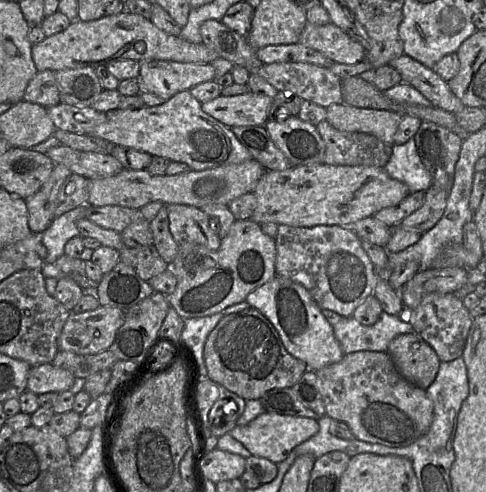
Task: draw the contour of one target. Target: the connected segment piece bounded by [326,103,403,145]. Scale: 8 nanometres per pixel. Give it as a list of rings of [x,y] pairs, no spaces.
[[[342,104],[326,107],[326,121],[344,132],[367,133],[394,145],[394,135],[403,115],[388,110],[358,108]]]

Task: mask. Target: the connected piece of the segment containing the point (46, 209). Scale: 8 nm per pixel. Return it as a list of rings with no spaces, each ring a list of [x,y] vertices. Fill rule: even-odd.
[[[56,164],[48,180],[33,195],[25,199],[28,226],[32,233],[42,233],[54,219],[59,190],[72,172],[63,164]]]

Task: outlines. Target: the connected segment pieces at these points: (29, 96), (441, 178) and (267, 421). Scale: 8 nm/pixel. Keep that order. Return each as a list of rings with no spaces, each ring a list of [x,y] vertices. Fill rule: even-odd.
[[[51,70],[37,72],[29,81],[23,100],[44,107],[59,104],[60,96],[55,72]]]
[[[422,122],[413,139],[417,154],[432,177],[432,185],[450,192],[463,140],[431,122]]]
[[[264,412],[244,426],[236,425],[229,434],[252,455],[278,464],[288,457],[294,447],[308,440],[318,430],[319,424],[315,419]]]

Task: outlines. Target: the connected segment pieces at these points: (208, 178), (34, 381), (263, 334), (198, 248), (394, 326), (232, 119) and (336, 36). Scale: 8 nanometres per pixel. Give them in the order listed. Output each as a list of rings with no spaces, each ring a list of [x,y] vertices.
[[[250,159],[239,164],[230,164],[217,168],[206,169],[202,171],[191,170],[187,173],[175,175],[152,175],[144,170],[123,169],[119,173],[105,178],[93,179],[89,181],[89,198],[88,204],[92,206],[117,205],[122,207],[139,210],[144,205],[151,202],[162,202],[164,205],[184,204],[201,208],[205,205],[226,205],[235,198],[246,194],[253,193],[259,179],[266,172],[266,169],[255,159]]]
[[[52,363],[31,367],[27,379],[27,390],[40,395],[47,392],[62,393],[71,389],[75,376],[68,370]]]
[[[256,308],[225,315],[209,333],[203,359],[210,380],[245,400],[258,400],[275,388],[292,387],[307,371],[306,364],[285,349],[273,324]]]
[[[251,219],[235,220],[217,250],[198,244],[182,244],[169,269],[177,279],[175,290],[165,295],[170,307],[183,319],[211,316],[245,301],[250,292],[276,276],[275,239],[263,233]]]
[[[385,311],[373,325],[362,325],[351,316],[343,317],[333,329],[344,354],[357,351],[385,352],[393,338],[414,332],[408,317],[390,315]]]
[[[248,92],[201,103],[202,110],[228,127],[262,126],[269,120],[273,98]]]
[[[307,23],[299,43],[321,52],[339,64],[356,64],[364,60],[367,52],[359,42],[333,23]]]

